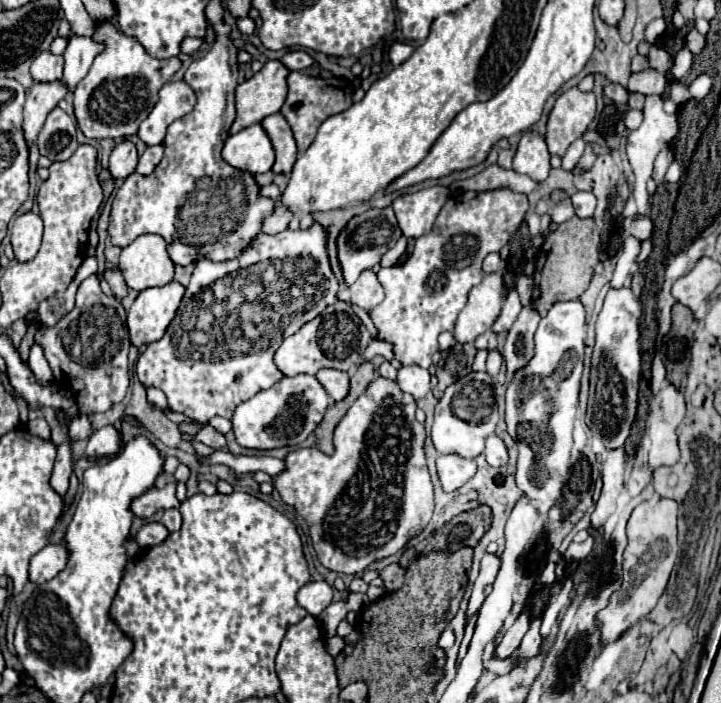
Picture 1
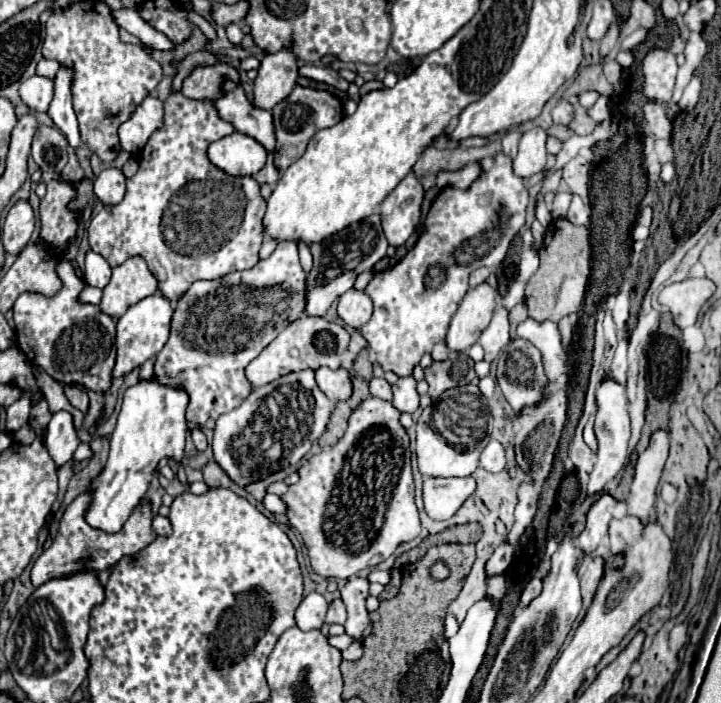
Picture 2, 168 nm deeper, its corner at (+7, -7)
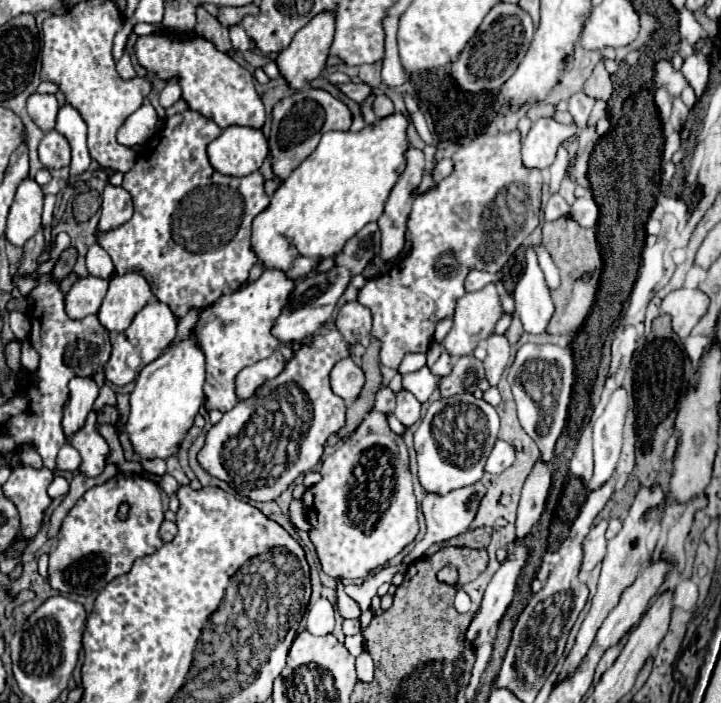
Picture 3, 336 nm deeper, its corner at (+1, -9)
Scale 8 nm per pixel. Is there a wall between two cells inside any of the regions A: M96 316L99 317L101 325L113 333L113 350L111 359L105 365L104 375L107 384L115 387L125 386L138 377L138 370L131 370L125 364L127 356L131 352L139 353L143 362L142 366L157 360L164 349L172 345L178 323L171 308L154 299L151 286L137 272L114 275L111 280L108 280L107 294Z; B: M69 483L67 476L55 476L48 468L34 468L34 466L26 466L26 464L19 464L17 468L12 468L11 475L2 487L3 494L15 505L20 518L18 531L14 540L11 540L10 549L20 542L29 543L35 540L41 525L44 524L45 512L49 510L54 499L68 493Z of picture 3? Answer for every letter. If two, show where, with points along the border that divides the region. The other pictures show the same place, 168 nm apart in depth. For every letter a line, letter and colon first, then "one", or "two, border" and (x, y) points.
A: two, border (153, 299), (132, 318), (125, 329), (113, 334)
B: two, border (55, 476), (47, 486), (47, 493), (53, 499)

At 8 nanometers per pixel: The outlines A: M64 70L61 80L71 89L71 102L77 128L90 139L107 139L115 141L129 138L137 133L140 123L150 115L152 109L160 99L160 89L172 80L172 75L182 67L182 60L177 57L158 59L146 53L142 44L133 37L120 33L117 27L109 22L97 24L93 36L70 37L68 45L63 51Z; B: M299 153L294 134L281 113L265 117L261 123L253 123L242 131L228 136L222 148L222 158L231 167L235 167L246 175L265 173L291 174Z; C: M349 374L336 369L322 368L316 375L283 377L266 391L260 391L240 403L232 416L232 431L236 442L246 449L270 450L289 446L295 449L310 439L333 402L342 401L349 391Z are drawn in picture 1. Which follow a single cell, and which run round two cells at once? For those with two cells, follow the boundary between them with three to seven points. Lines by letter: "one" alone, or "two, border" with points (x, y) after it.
A: two, border (92, 37), (98, 39), (105, 47), (91, 62), (86, 74), (75, 85), (72, 92)
B: two, border (261, 123), (274, 151), (271, 171)
C: two, border (315, 376), (323, 389), (332, 402)

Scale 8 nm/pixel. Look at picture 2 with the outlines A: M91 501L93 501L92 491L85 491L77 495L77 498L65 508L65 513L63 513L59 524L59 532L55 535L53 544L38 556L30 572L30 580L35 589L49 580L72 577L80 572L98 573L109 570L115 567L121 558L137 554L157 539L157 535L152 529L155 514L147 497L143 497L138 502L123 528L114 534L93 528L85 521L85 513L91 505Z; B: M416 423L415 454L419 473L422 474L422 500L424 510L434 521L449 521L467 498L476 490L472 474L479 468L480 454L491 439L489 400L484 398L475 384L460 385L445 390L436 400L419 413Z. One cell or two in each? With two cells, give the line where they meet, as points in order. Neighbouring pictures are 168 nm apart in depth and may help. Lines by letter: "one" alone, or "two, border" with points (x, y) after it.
A: one
B: two, border (471, 476), (446, 477), (422, 477)

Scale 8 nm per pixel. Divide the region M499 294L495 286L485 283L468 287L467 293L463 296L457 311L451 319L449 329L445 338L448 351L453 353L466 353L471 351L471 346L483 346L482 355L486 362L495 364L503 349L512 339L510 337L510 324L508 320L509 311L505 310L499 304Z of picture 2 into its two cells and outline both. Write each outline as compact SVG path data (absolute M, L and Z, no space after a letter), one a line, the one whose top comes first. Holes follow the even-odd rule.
M485 283L468 287L457 311L451 319L445 338L448 351L466 353L471 346L477 346L483 330L489 326L499 294L495 286Z
M497 304L490 320L489 326L483 330L477 346L483 346L482 355L486 362L495 364L503 349L512 339L510 337L509 311Z

